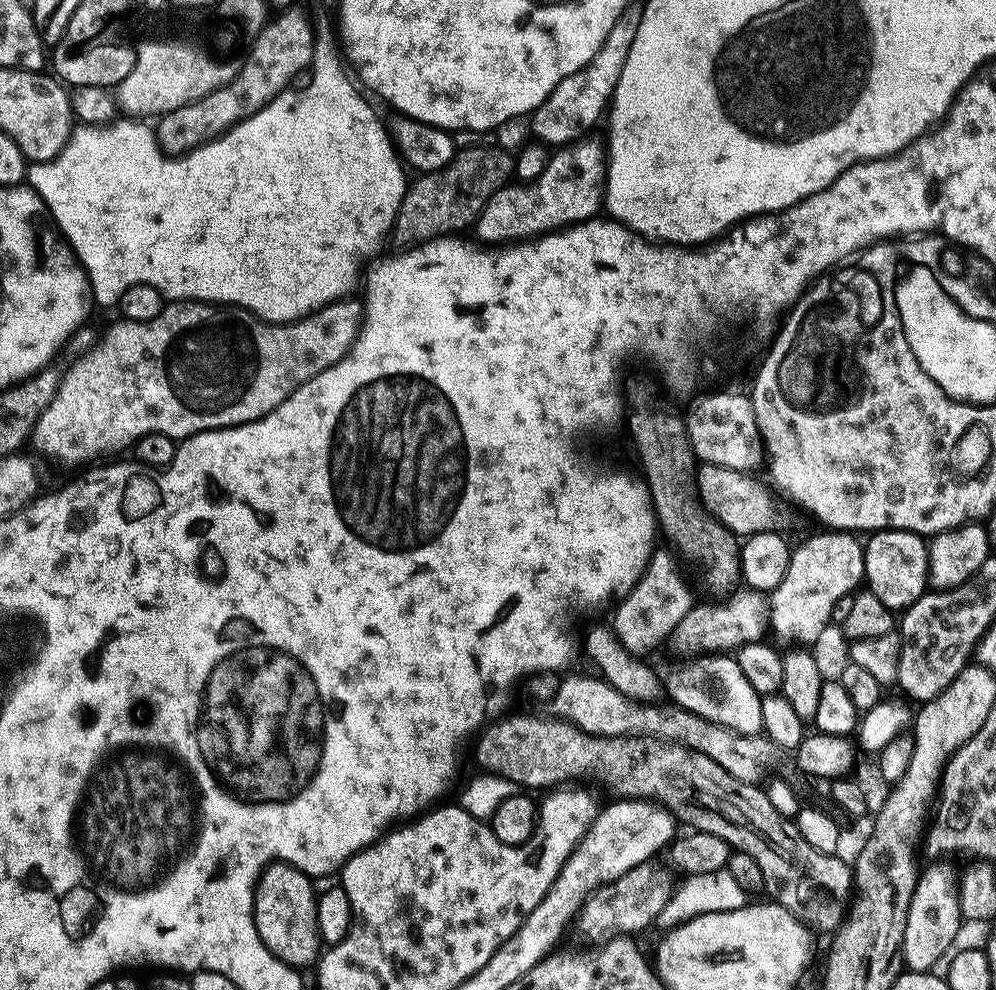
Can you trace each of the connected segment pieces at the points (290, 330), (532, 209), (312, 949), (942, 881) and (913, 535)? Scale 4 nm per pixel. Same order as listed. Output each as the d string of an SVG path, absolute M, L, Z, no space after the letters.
M345 298L328 304L325 308L319 308L311 316L302 320L293 320L286 324L273 324L271 320L261 320L252 312L244 308L237 308L227 304L213 304L206 300L173 300L165 303L164 308L158 314L158 318L150 318L150 322L134 322L133 320L117 319L117 324L112 324L100 336L100 341L93 348L88 348L68 369L64 376L59 377L56 385L56 393L52 401L42 410L32 427L30 446L40 456L53 460L56 464L88 464L99 456L108 456L111 452L120 452L123 448L131 449L138 438L142 438L151 432L166 434L171 440L186 440L190 436L196 436L200 432L212 432L216 428L233 428L239 424L245 424L251 420L261 420L270 410L274 410L288 396L294 394L310 378L322 374L330 366L334 366L344 355L351 350L356 340L356 334L362 323L362 304L359 299Z
M581 138L573 143L557 147L551 153L549 162L542 174L538 174L533 180L527 182L509 182L486 202L486 206L480 212L480 217L474 225L474 232L481 236L479 239L488 244L500 242L524 242L529 238L539 237L563 229L565 226L579 224L583 221L593 219L596 212L601 211L606 200L606 181L608 179L608 157L603 143L596 140Z
M273 862L264 869L256 885L256 932L276 957L297 970L304 970L307 964L315 965L322 955L318 892L312 889L312 884L313 877L307 872L299 872L290 864Z
M946 860L932 862L917 877L907 914L906 934L903 936L905 967L912 972L926 972L945 954L955 940L962 925L958 872Z
M881 530L871 533L864 544L864 580L867 591L882 598L887 608L903 610L925 595L929 587L928 544L918 532Z

